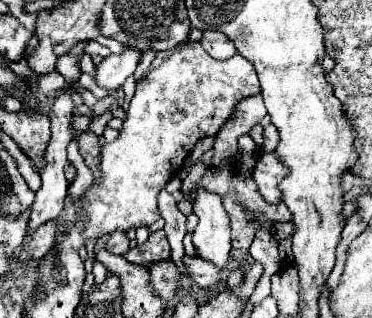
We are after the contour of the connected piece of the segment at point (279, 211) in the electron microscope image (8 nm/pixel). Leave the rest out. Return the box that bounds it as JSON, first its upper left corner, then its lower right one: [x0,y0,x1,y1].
[186,162,290,268]

